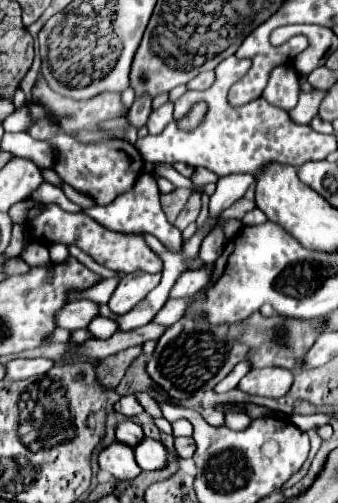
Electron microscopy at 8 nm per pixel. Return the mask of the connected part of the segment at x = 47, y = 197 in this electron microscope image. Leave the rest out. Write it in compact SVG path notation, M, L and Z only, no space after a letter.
M44 181L32 194L32 199L40 203L56 203L64 211L70 213L82 213L83 209L70 201L63 193L61 188L56 188L54 185Z

